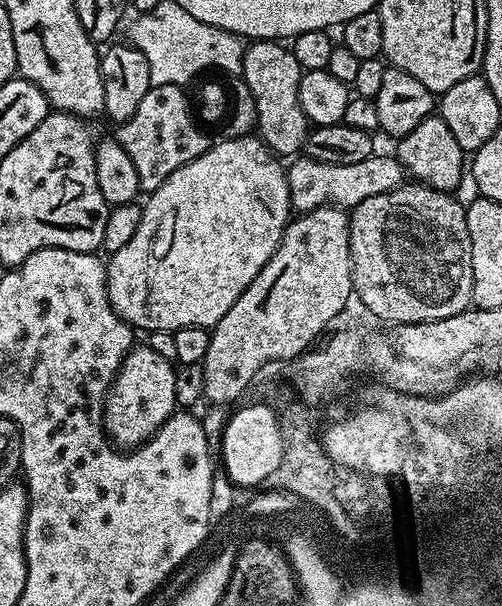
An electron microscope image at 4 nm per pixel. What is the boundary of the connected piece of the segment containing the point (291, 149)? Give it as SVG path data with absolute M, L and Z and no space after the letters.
M253 41L246 46L241 75L255 101L256 130L265 146L278 156L296 156L304 148L305 138L311 130L309 119L303 113L303 105L299 105L299 81L302 74L299 61L295 61L288 46L277 41Z

